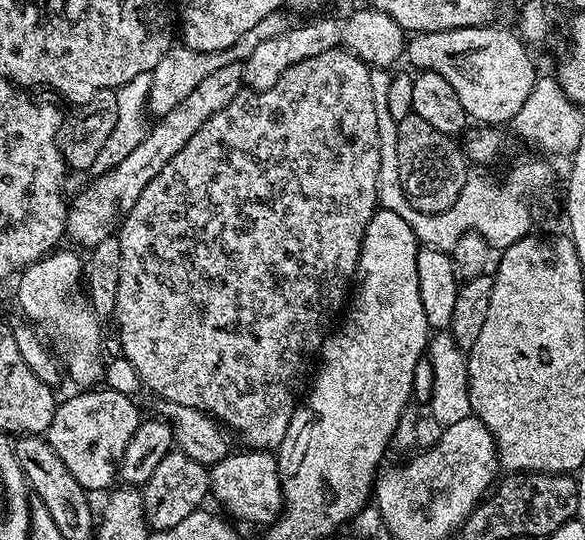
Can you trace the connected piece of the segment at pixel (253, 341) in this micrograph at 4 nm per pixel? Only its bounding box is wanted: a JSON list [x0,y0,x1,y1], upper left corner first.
[112,49,380,451]

